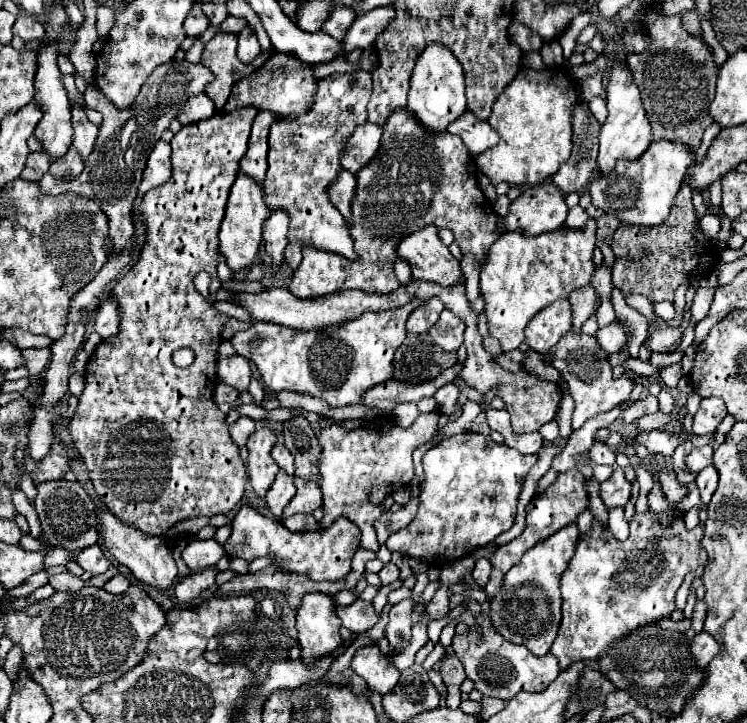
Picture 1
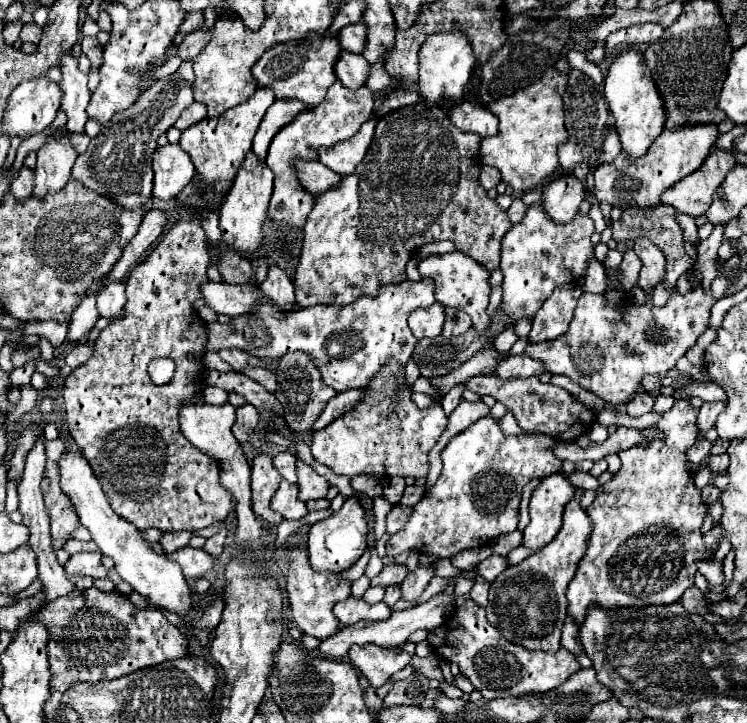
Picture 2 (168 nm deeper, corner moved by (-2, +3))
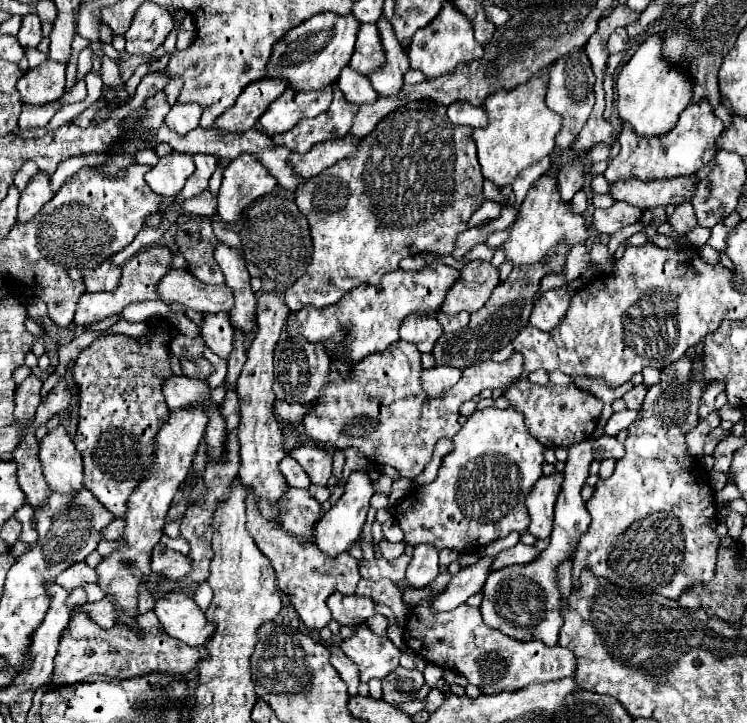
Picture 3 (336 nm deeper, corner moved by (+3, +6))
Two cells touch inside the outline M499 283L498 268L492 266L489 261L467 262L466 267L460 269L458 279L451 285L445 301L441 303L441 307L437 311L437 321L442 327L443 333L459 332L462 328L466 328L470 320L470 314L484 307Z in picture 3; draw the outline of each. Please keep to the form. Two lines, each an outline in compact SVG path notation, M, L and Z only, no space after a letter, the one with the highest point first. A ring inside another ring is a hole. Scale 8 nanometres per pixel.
M469 261L466 263L466 267L460 269L458 279L451 285L445 301L441 303L439 310L452 315L460 312L475 313L475 311L484 307L486 301L489 301L490 295L492 295L494 288L497 288L499 283L498 268L492 266L489 261Z
M442 310L437 311L437 321L442 327L443 333L459 332L462 328L466 328L470 320L470 314L460 312L458 314L443 313Z

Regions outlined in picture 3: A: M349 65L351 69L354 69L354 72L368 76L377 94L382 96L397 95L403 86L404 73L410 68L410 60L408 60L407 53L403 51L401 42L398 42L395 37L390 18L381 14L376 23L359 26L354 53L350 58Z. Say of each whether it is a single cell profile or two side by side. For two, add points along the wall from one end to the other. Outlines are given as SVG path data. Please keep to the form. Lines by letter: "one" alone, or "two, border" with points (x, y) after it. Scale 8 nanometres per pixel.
A: two, border (375, 23), (383, 49), (384, 62), (368, 76)

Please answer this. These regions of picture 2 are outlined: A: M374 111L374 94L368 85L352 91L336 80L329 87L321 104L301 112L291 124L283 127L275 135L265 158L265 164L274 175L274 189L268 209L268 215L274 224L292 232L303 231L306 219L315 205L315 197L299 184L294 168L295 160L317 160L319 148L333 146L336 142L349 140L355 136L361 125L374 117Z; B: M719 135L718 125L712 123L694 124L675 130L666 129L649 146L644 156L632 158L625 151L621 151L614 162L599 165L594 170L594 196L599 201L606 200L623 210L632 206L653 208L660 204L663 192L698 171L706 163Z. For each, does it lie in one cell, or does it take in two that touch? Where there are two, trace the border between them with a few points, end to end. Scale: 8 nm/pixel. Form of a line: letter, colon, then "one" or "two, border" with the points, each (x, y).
A: one
B: one

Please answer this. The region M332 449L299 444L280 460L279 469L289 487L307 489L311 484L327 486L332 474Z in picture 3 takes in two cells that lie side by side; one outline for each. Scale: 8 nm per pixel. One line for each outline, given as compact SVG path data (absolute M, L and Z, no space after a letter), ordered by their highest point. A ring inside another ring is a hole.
M299 444L297 448L288 452L298 461L305 473L308 474L310 484L327 486L332 474L332 449L314 444Z
M287 453L287 455L280 460L279 469L289 487L308 490L311 485L308 474L305 473L298 461L291 457L291 455Z

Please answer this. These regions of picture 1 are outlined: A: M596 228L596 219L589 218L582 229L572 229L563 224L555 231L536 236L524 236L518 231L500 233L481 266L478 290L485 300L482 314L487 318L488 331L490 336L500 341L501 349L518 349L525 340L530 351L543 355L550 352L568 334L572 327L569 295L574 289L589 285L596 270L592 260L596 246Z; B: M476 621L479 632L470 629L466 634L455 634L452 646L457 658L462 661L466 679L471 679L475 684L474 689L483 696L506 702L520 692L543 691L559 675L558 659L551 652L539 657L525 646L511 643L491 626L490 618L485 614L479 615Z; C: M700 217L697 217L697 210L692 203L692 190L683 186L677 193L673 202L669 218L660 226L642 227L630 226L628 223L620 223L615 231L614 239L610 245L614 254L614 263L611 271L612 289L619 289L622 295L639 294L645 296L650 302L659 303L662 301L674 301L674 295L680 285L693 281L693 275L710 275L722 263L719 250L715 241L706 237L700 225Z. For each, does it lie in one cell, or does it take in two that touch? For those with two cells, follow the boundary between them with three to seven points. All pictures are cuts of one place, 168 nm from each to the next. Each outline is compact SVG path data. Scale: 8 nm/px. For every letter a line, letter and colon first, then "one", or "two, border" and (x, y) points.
A: two, border (567, 300), (554, 301), (542, 309), (524, 327), (524, 339)
B: one
C: one

